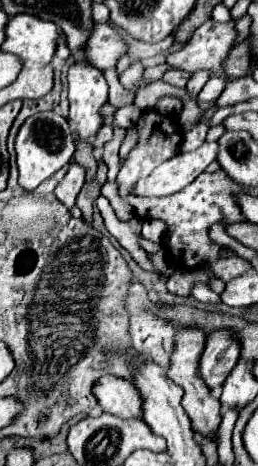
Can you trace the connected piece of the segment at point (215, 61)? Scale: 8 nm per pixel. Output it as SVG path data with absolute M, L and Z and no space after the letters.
M208 19L204 25L200 25L192 39L172 55L168 55L168 65L176 69L184 69L190 73L196 73L198 69L210 69L212 75L222 75L222 63L232 49L232 43L236 39L234 23L216 23L214 19Z

